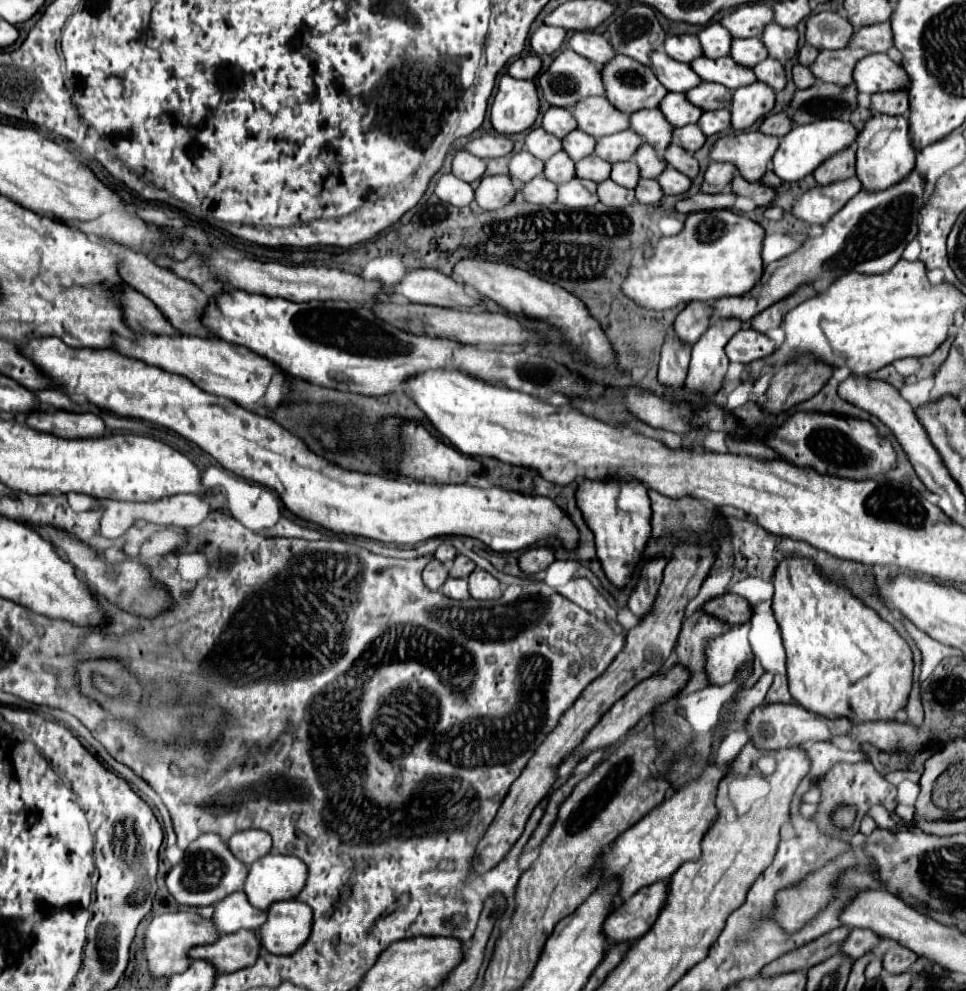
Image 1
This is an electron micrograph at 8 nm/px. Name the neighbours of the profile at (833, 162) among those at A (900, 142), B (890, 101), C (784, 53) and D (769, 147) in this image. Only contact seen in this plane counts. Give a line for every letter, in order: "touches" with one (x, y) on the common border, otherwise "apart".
A: touches (855, 159)
B: apart
C: apart
D: apart

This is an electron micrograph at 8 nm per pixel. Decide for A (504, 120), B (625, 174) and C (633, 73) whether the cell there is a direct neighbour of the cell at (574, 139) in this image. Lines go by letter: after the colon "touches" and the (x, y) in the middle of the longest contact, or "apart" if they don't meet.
A: apart
B: apart
C: apart

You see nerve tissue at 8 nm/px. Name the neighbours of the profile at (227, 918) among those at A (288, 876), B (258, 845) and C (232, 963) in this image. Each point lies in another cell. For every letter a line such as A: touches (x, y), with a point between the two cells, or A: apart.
A: touches (250, 903)
B: apart
C: touches (238, 930)

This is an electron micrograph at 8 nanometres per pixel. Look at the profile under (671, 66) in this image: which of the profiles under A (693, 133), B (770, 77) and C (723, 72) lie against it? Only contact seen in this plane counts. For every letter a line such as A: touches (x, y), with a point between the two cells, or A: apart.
A: apart
B: apart
C: touches (695, 72)

